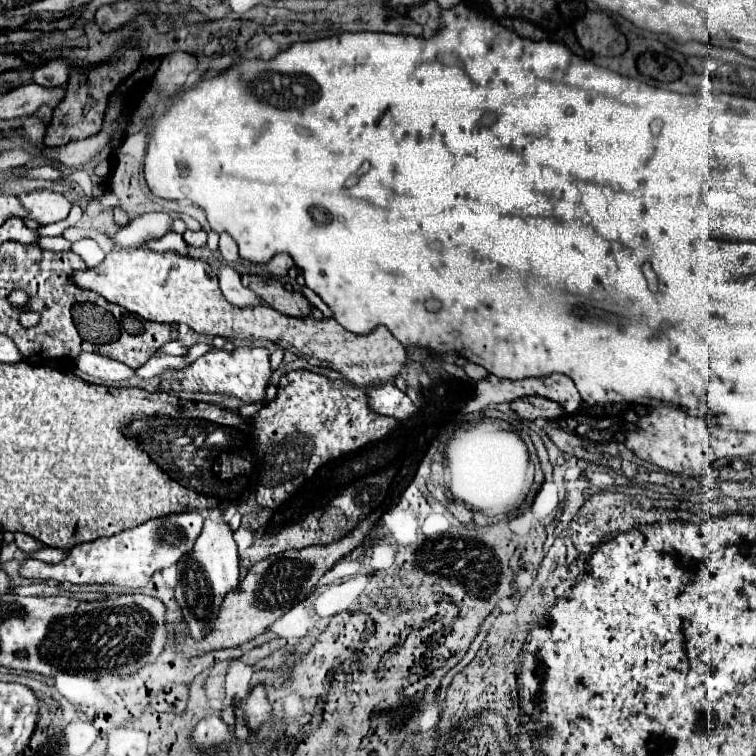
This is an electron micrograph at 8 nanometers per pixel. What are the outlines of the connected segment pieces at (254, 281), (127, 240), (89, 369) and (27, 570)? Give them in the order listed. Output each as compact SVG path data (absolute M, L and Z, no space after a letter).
M244 274L241 282L245 287L253 289L269 307L291 315L291 317L309 317L313 313L313 305L307 301L307 297L299 291L287 291L279 281L257 277L253 274Z
M143 213L131 219L117 233L109 235L115 247L141 247L153 239L161 239L173 231L173 215L169 213Z
M81 353L75 363L77 363L77 369L101 381L125 381L135 375L131 367L97 353Z
M173 513L165 519L151 519L133 529L125 529L113 537L101 537L91 543L75 545L69 557L57 565L29 559L21 567L23 577L45 579L45 581L69 581L69 583L115 583L121 587L143 587L155 571L175 565L183 555L187 555L201 533L203 527L201 513Z

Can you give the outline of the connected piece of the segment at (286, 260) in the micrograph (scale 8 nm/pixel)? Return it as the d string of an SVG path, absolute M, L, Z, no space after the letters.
M277 253L269 263L265 263L263 267L267 269L267 273L273 277L285 277L289 267L293 265L293 259L287 253Z

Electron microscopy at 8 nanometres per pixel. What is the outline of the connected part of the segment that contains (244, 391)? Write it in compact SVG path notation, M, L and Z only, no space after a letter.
M213 347L191 365L175 371L165 371L161 375L163 391L203 391L203 393L227 393L243 399L245 403L261 401L271 379L269 349L265 347L237 347L233 351Z

